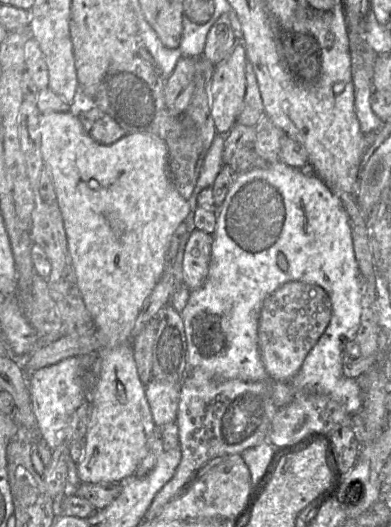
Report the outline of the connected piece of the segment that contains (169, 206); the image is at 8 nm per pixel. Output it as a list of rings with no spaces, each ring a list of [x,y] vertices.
[[[57,111],[40,115],[38,134],[43,163],[50,170],[56,193],[57,204],[61,211],[67,238],[68,251],[71,256],[77,285],[84,304],[93,319],[96,338],[100,343],[100,350],[97,352],[97,357],[95,358],[95,373],[93,375],[92,387],[87,399],[91,406],[91,415],[87,433],[84,438],[85,449],[83,457],[77,463],[76,470],[79,479],[83,483],[120,483],[124,479],[135,475],[139,464],[149,451],[148,441],[155,429],[155,423],[152,418],[150,406],[146,399],[145,385],[139,378],[134,360],[132,329],[146,298],[151,294],[164,272],[166,254],[170,246],[172,235],[179,224],[182,223],[189,214],[190,205],[188,200],[181,196],[170,180],[168,169],[168,149],[165,141],[154,134],[141,132],[126,133],[122,138],[113,144],[104,145],[91,138],[91,136],[85,131],[78,117],[72,115],[70,112]]]

